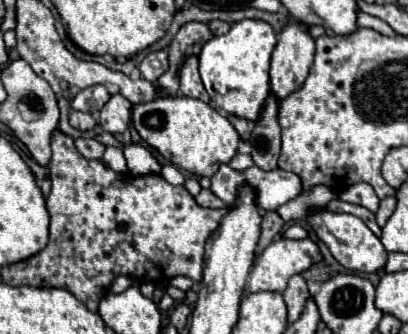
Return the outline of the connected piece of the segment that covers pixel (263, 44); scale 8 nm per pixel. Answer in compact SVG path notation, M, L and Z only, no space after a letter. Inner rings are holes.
M240 20L222 34L210 38L200 50L200 76L212 102L226 114L256 120L270 92L270 56L276 46L276 34L264 20Z

